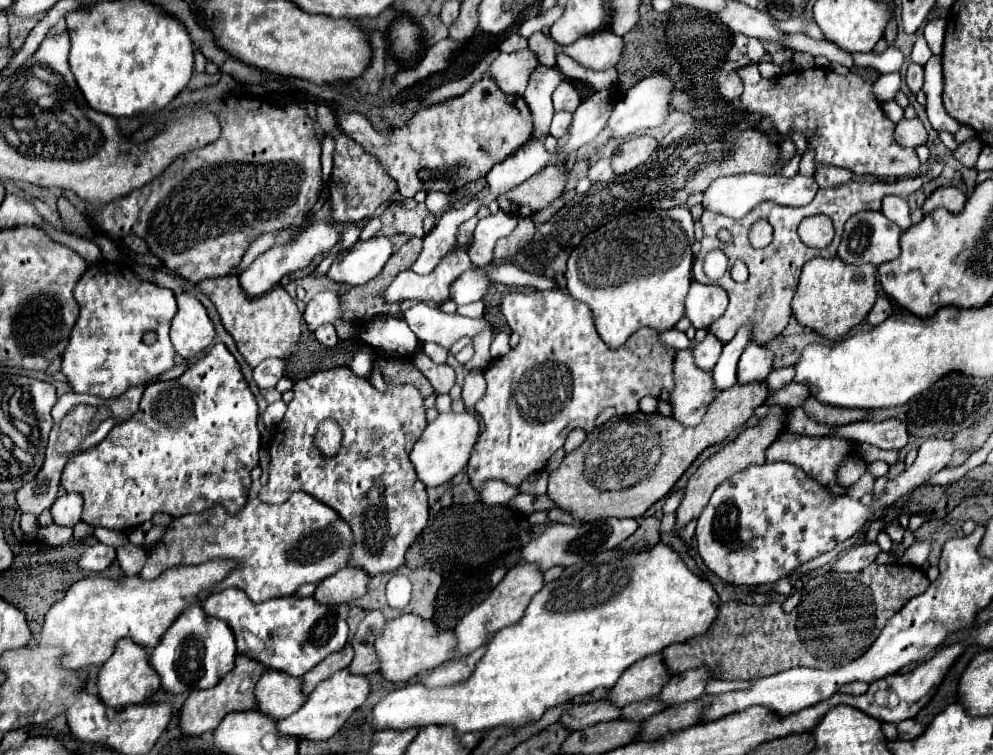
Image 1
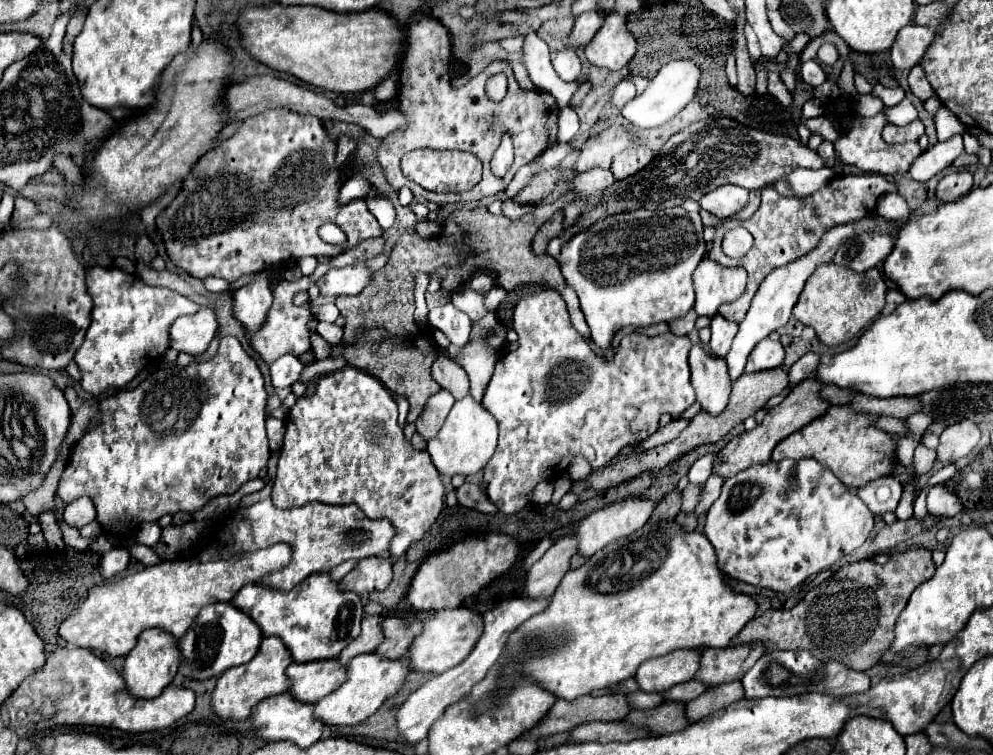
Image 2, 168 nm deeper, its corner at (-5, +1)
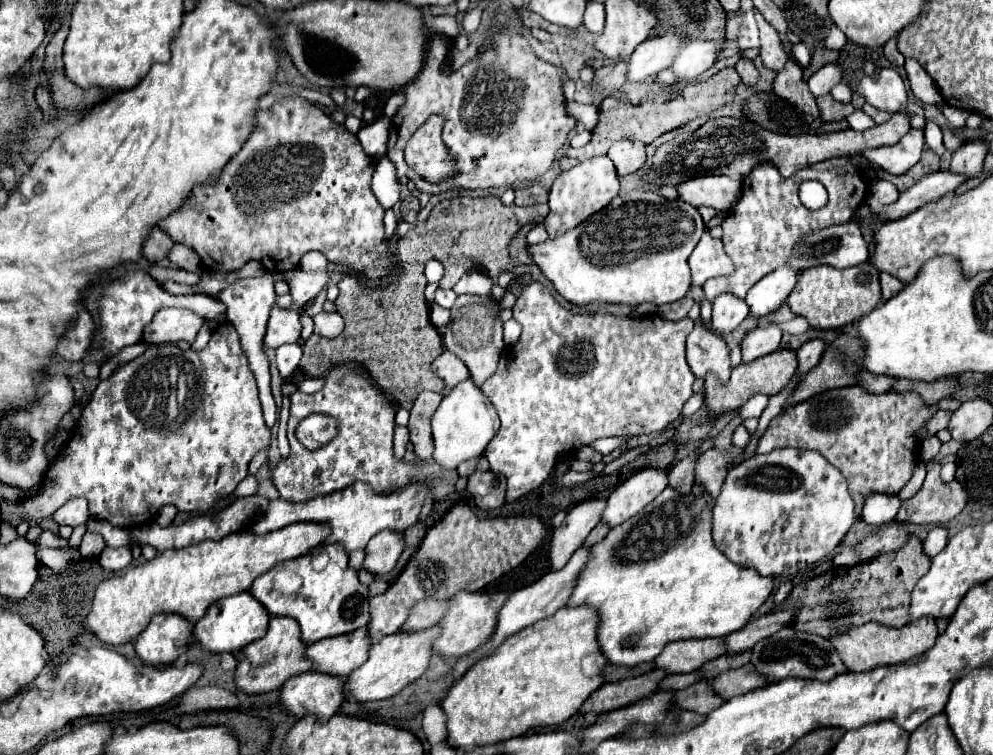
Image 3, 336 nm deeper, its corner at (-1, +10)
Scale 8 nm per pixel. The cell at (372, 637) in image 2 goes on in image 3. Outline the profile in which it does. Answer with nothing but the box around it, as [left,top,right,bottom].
[371,504,547,644]

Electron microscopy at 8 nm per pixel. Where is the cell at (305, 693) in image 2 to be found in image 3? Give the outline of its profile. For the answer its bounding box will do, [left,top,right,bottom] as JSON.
[307,628,369,676]

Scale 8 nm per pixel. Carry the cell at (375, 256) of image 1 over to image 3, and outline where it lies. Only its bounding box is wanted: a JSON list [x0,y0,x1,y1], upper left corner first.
[287,270,329,308]

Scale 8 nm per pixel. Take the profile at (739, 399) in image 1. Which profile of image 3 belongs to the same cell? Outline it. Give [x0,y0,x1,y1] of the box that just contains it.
[705,350,797,416]

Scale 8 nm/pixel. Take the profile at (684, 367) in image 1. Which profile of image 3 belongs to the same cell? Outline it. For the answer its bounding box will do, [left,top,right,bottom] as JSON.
[687,324,729,382]

